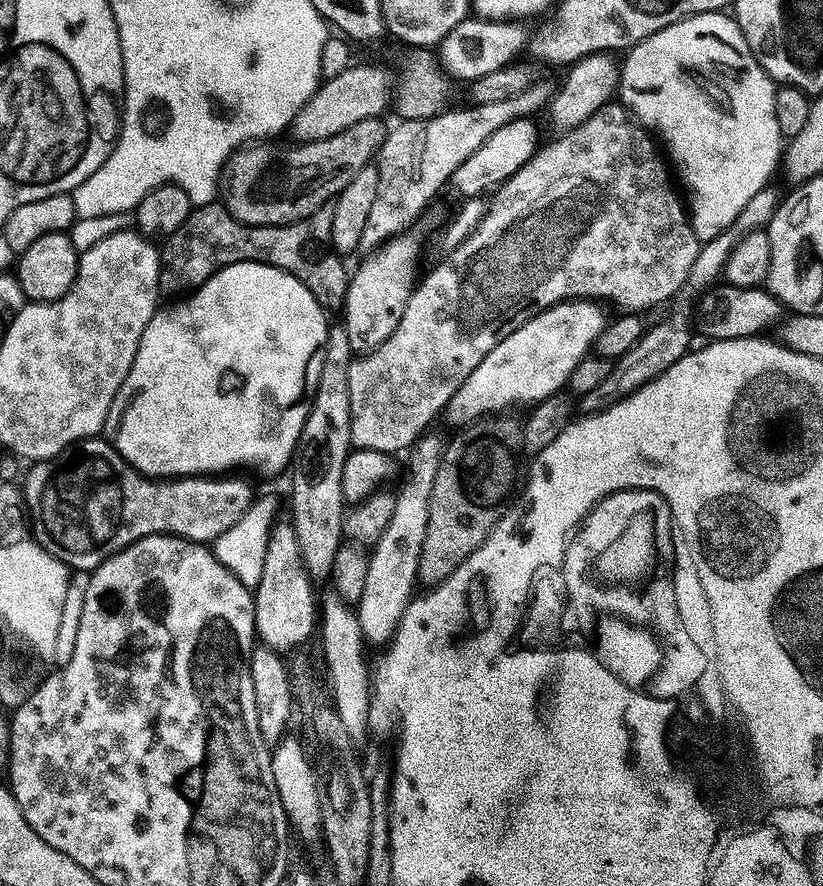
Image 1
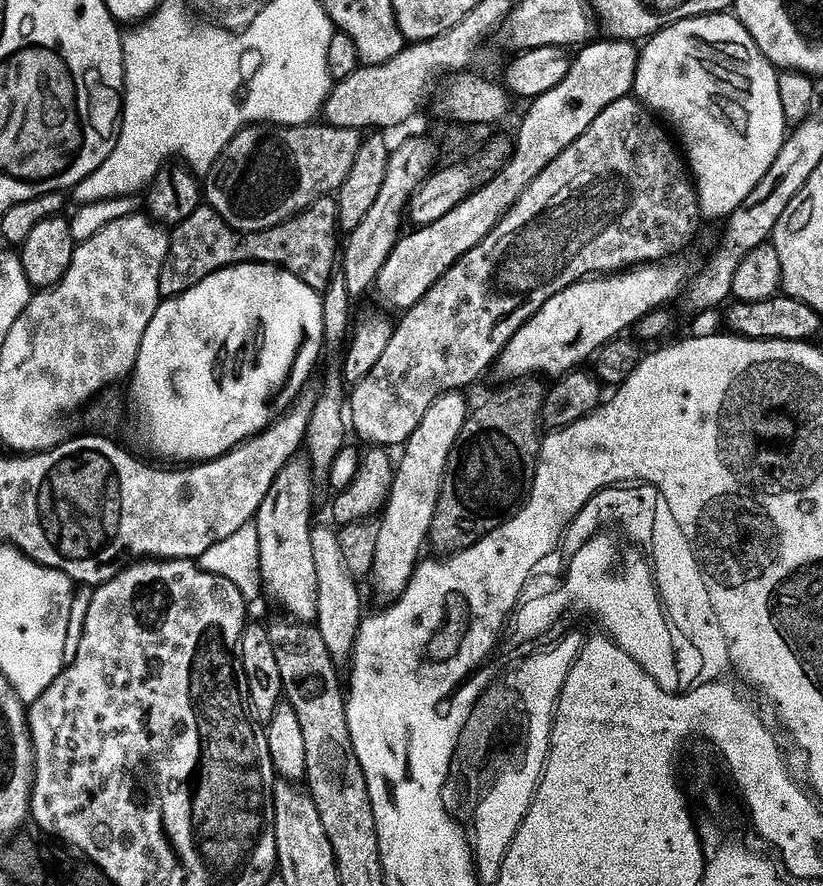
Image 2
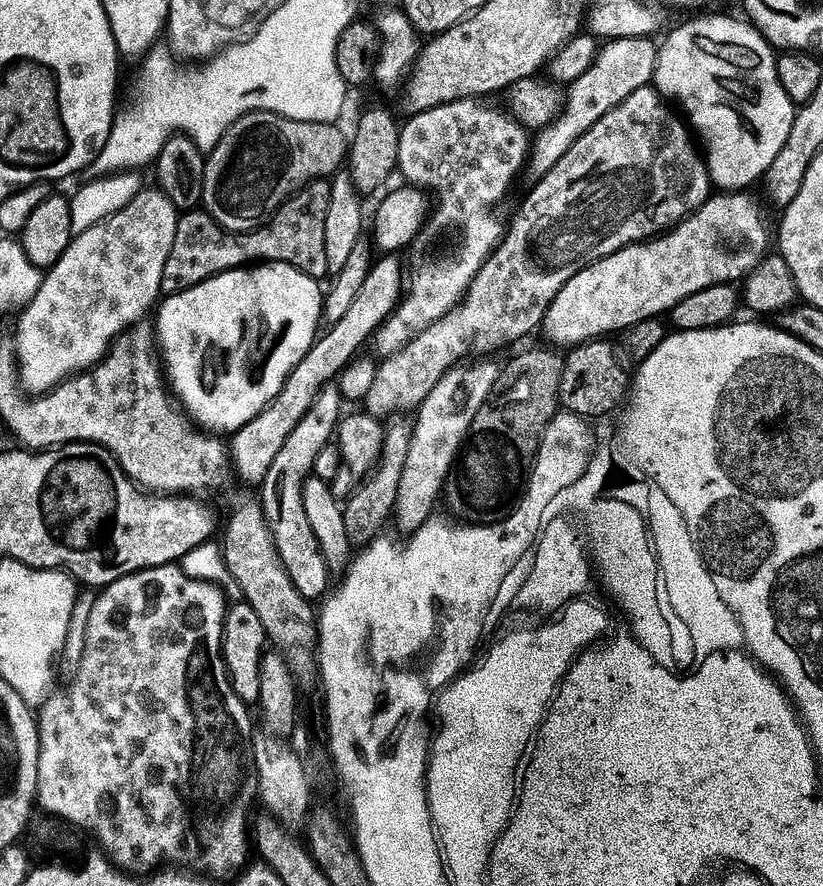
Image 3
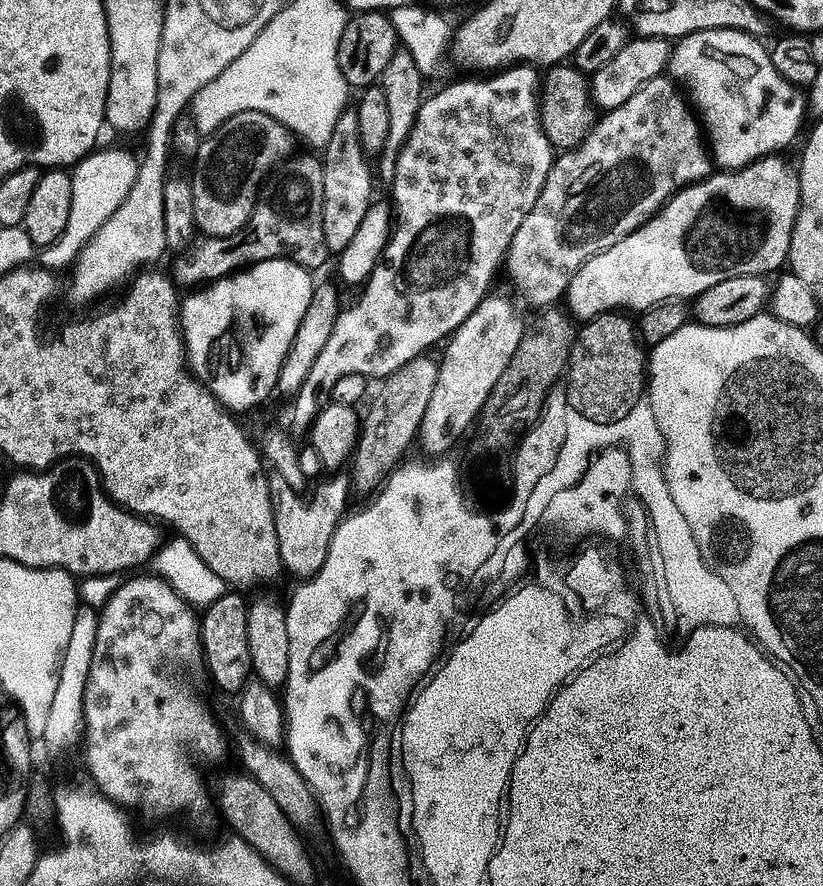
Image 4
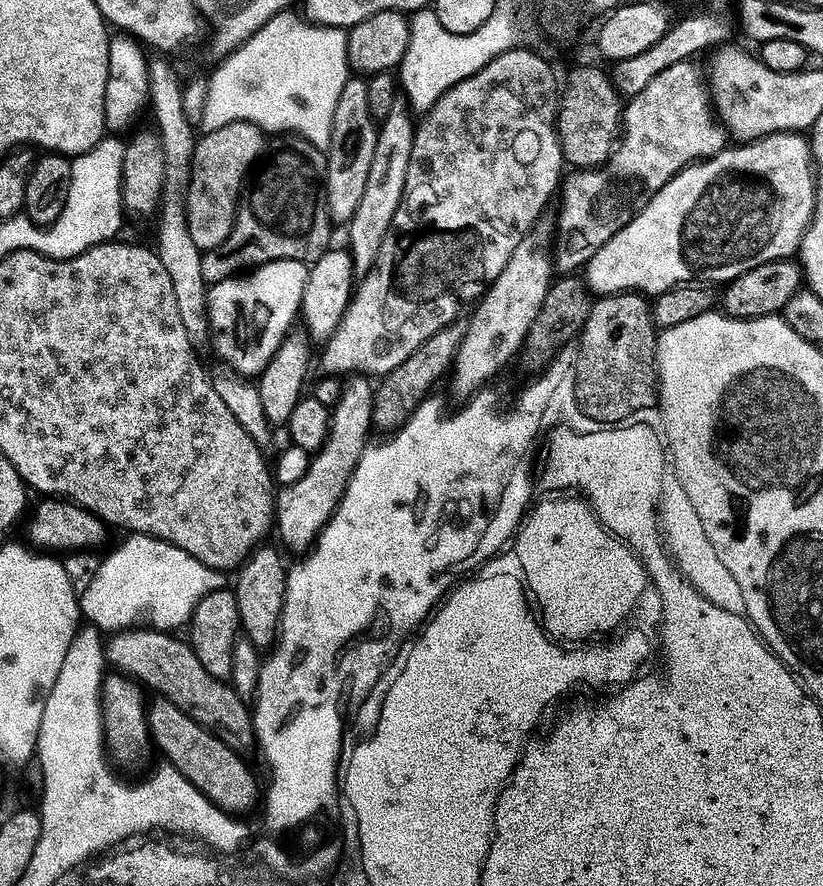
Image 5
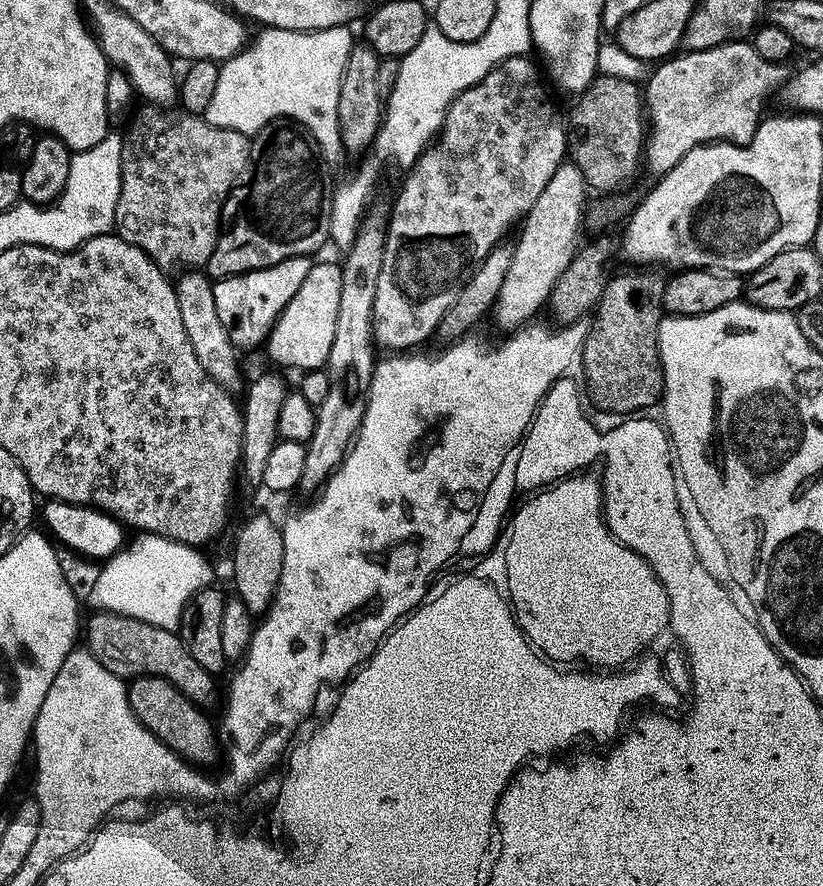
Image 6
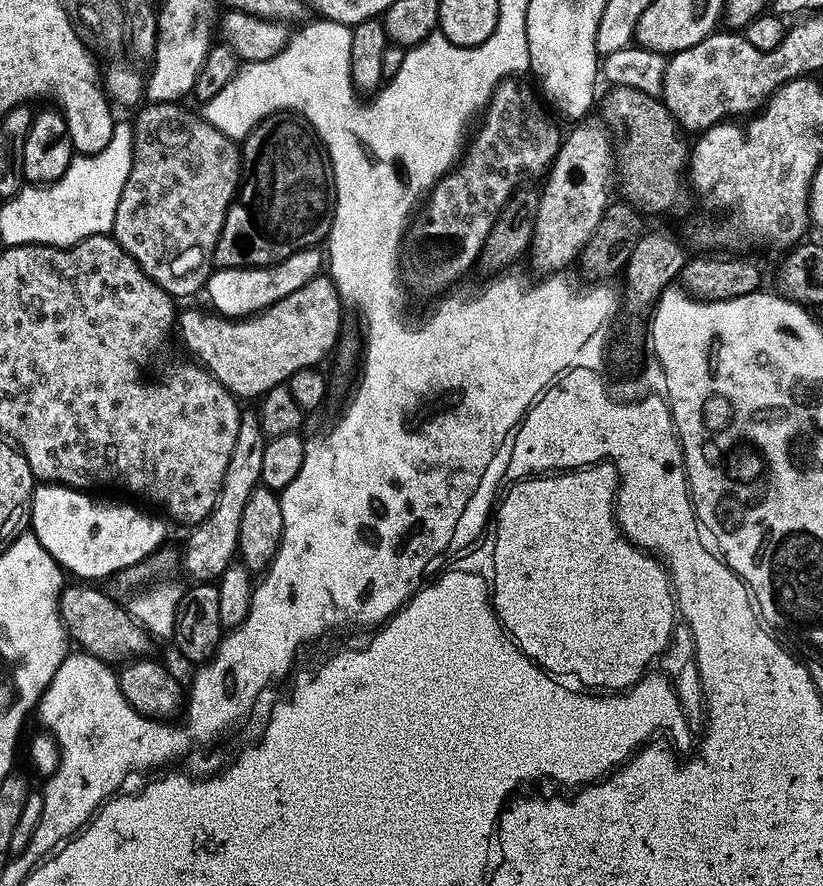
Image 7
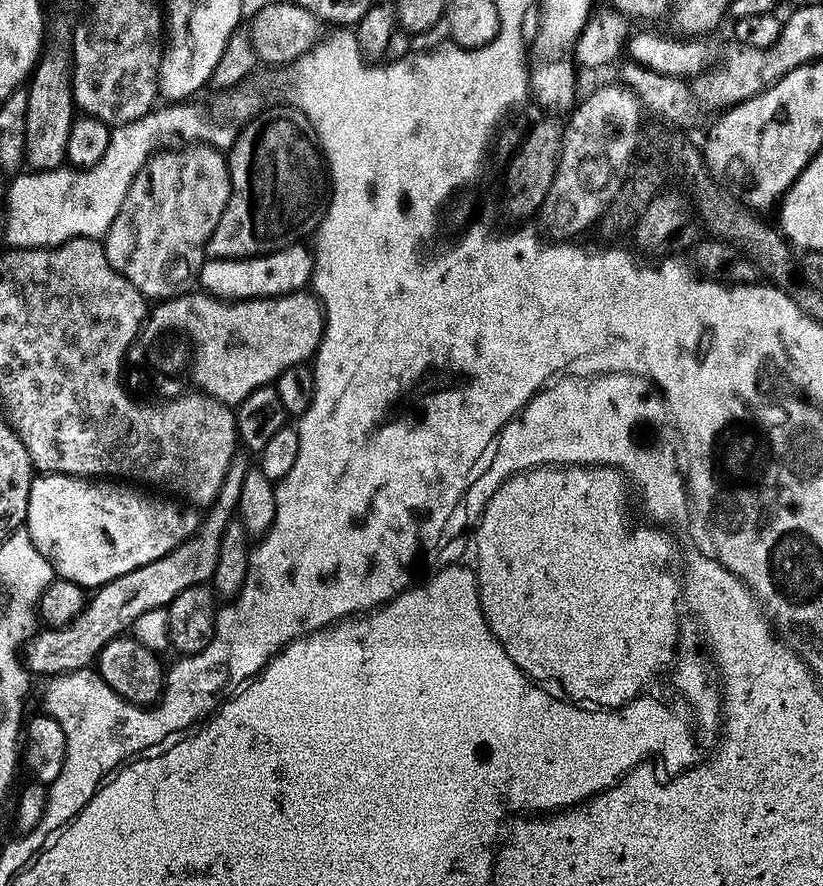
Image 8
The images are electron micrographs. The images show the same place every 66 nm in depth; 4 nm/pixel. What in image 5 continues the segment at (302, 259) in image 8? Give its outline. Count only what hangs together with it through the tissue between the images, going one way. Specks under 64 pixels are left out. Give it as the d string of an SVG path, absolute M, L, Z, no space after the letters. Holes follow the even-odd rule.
M293 260L268 264L241 275L211 285L208 294L208 322L210 332L216 335L216 352L225 360L227 367L237 376L259 378L278 354L283 342L293 331L292 323L298 320L304 307L304 295L308 285L309 265Z

